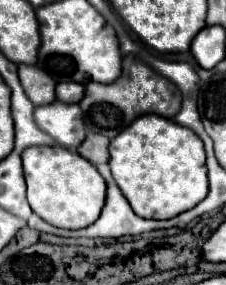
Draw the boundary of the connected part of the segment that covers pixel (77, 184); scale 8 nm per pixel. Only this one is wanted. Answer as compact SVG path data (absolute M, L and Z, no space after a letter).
M32 146L22 152L28 202L32 210L56 228L78 230L96 222L106 200L106 182L78 152L60 146Z

